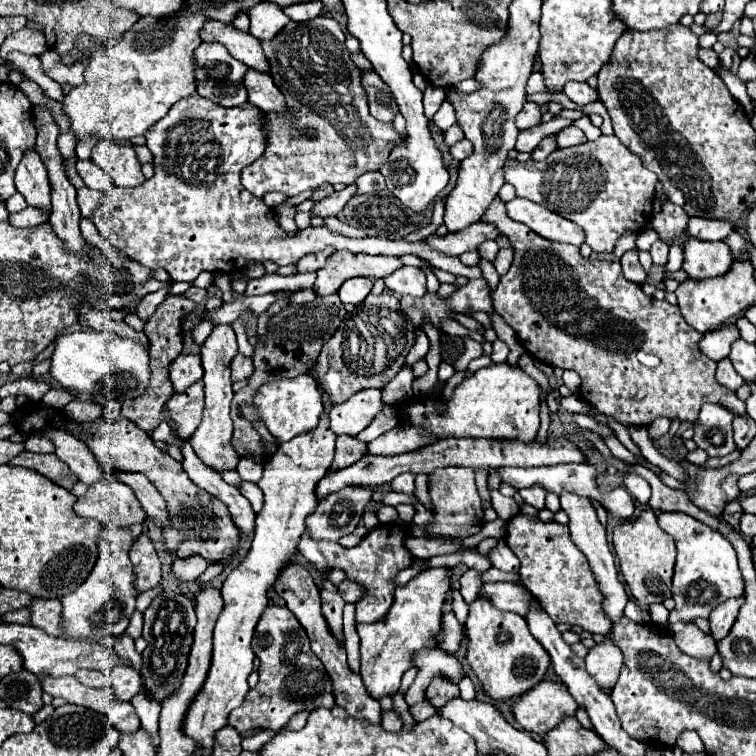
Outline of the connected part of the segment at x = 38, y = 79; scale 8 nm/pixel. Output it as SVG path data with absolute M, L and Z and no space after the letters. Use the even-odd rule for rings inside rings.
M13 51L13 53L9 53L7 61L9 61L9 63L15 63L15 65L25 73L25 77L31 79L31 81L35 81L43 91L47 91L47 93L51 95L51 99L61 99L61 97L63 97L61 85L43 73L39 57L23 55L23 53L19 53L19 51Z

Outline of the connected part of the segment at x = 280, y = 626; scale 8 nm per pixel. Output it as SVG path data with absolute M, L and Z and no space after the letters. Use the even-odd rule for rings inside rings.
M269 605L263 611L257 623L257 631L253 635L253 651L261 661L259 683L247 693L245 703L237 707L227 719L227 725L239 731L241 735L265 729L279 731L289 723L289 719L295 713L315 711L317 707L335 705L333 687L327 685L329 675L323 663L317 659L317 655L313 655L305 629L287 607ZM321 681L325 685L321 685ZM307 685L317 685L317 689L305 689Z

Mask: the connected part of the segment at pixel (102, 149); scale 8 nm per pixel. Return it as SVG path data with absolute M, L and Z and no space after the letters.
M99 141L93 147L91 161L99 165L117 187L137 187L145 181L141 173L141 163L131 147L131 143Z

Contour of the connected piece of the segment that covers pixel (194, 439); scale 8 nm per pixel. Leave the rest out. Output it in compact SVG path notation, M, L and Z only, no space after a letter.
M215 325L211 335L205 339L201 347L201 359L203 359L203 383L205 383L205 413L203 421L197 427L197 431L191 435L191 447L195 453L205 461L209 467L223 471L223 469L235 469L239 463L239 455L231 447L231 435L233 435L233 421L229 415L229 405L233 399L231 391L231 379L229 379L229 363L237 355L237 339L231 325Z

